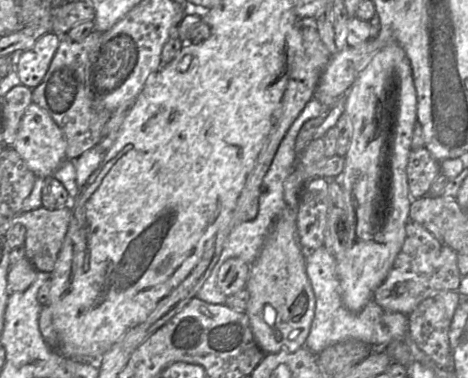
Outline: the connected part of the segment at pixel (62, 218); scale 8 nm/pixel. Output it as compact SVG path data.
M70 203L62 208L48 210L44 207L28 212L18 213L9 218L7 230L16 224L21 224L26 229L24 249L25 257L31 262L38 272L52 273L61 250L70 220Z

